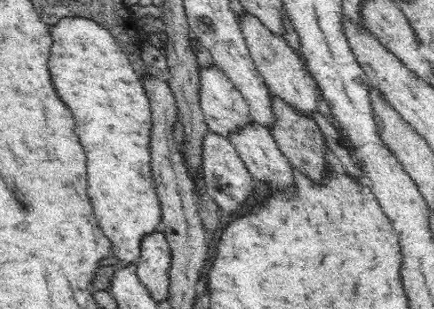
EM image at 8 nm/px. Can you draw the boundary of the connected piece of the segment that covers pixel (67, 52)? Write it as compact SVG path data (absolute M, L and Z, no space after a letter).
M84 16L64 17L52 27L52 51L48 63L58 97L62 97L66 107L70 107L70 111L74 113L74 131L78 133L82 145L88 149L88 195L92 199L94 215L100 227L112 241L111 255L117 259L115 267L118 269L135 264L140 257L143 237L159 230L162 221L157 189L150 175L152 115L144 85L130 65L126 53L116 43L114 35L98 22Z

